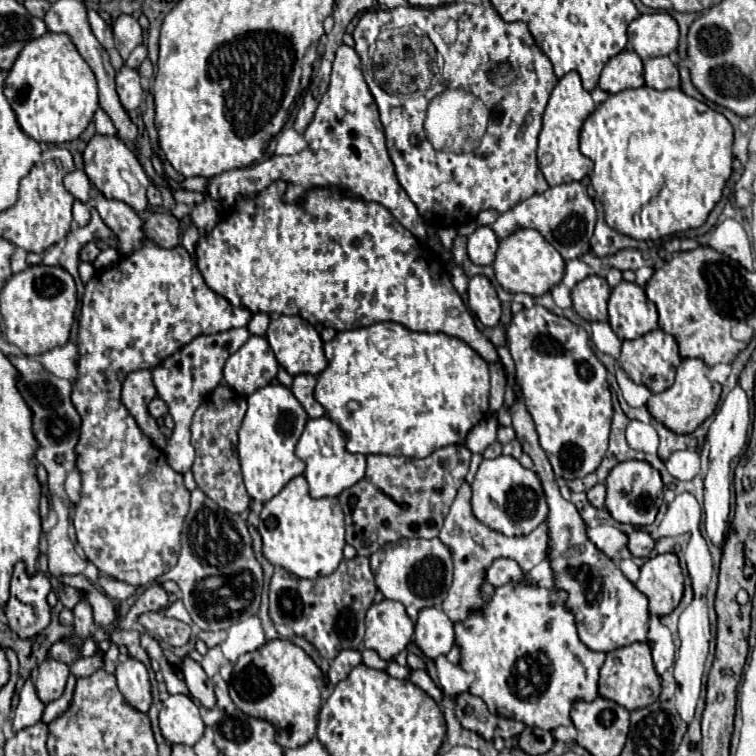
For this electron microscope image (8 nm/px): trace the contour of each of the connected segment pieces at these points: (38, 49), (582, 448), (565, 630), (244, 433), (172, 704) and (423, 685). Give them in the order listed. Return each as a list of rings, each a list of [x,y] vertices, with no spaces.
[[[45,32],[45,36],[25,44],[5,78],[3,92],[17,116],[21,130],[29,138],[47,144],[75,140],[87,128],[95,110],[99,108],[95,74],[67,34]]]
[[[533,306],[511,318],[507,342],[527,410],[535,422],[541,448],[555,466],[555,476],[571,480],[591,474],[607,452],[613,406],[607,370],[591,350],[587,332],[543,306]]]
[[[527,574],[521,582],[509,582],[495,588],[493,596],[479,612],[473,612],[463,622],[457,622],[455,646],[461,650],[461,668],[473,676],[469,692],[479,696],[487,704],[489,712],[511,720],[521,720],[525,726],[543,730],[569,726],[571,706],[577,700],[591,702],[599,696],[597,682],[605,654],[589,650],[579,640],[575,616],[567,608],[567,592],[537,586]]]
[[[277,382],[259,388],[247,398],[247,402],[249,408],[239,430],[237,452],[241,460],[243,482],[249,496],[253,500],[267,502],[277,496],[289,480],[305,472],[305,464],[295,456],[295,444],[305,430],[307,412],[291,394],[291,390]]]
[[[183,694],[169,696],[159,710],[159,728],[167,742],[193,746],[205,730],[199,706]]]
[[[413,670],[411,676],[409,676],[409,680],[411,680],[415,686],[419,686],[423,692],[427,692],[435,702],[441,700],[441,690],[433,684],[433,680],[427,676],[425,670]]]

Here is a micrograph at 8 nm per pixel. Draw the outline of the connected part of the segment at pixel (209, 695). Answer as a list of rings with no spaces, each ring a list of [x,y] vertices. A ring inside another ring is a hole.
[[[189,656],[183,658],[181,670],[183,670],[183,676],[185,676],[185,682],[187,682],[191,696],[199,702],[201,708],[213,710],[217,706],[215,704],[215,692],[213,692],[213,680],[207,678],[203,668],[197,662],[193,662]]]

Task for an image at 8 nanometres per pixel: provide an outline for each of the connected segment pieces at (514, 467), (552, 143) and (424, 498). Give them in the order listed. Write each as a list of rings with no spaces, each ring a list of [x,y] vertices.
[[[497,456],[493,460],[483,460],[471,488],[473,514],[485,526],[505,536],[527,536],[547,518],[549,508],[539,476],[533,470],[523,468],[521,462],[515,460],[513,456]]]
[[[577,72],[565,74],[553,88],[549,104],[543,114],[543,128],[539,132],[539,146],[537,146],[539,168],[549,186],[583,180],[593,170],[593,162],[585,158],[579,150],[581,124],[593,110],[595,110],[595,102],[591,94],[581,86],[581,78],[577,76]]]
[[[463,444],[439,448],[437,452],[433,452],[427,458],[421,458],[421,460],[407,458],[407,456],[369,454],[365,478],[339,496],[339,502],[345,512],[347,544],[351,544],[359,556],[371,556],[381,546],[397,542],[401,538],[437,538],[453,498],[455,498],[459,486],[465,482],[465,476],[469,470],[469,460],[471,460],[471,452]]]

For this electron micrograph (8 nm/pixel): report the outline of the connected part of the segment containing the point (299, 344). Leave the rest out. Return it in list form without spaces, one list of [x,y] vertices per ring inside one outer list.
[[[275,316],[267,328],[267,342],[271,344],[271,350],[277,358],[277,362],[291,374],[321,374],[327,368],[327,360],[323,354],[323,342],[317,330],[303,320],[301,316]]]

